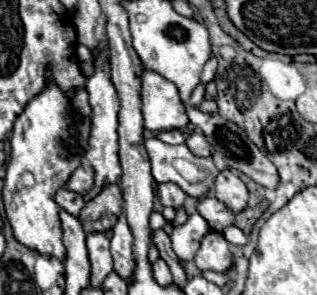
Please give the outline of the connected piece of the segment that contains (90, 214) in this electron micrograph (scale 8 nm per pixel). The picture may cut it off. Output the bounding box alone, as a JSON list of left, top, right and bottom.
[79,185,123,233]

